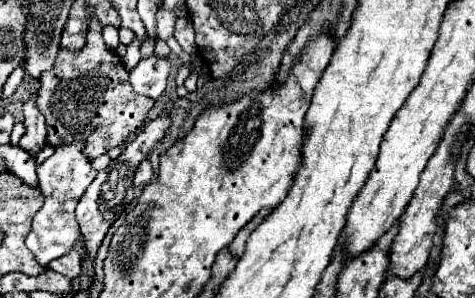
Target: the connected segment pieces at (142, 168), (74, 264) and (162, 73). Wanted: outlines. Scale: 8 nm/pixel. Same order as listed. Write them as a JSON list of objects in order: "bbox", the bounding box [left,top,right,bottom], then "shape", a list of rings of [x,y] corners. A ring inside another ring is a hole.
[{"bbox":[134,159,152,187],"shape":[[[144,159],[140,165],[138,165],[138,169],[136,169],[136,173],[134,173],[134,185],[136,187],[140,187],[140,185],[148,185],[150,181],[152,181],[152,167],[150,167],[150,161],[148,159]]]},{"bbox":[50,249,82,279],"shape":[[[72,249],[72,253],[66,253],[64,257],[58,257],[56,261],[50,261],[50,269],[60,273],[60,275],[66,275],[68,279],[72,277],[78,277],[82,273],[82,267],[80,267],[80,261],[82,261],[82,255],[80,251]]]},{"bbox":[130,55,170,99],"shape":[[[154,55],[148,59],[142,59],[132,71],[130,71],[130,83],[136,93],[158,99],[164,89],[170,75],[170,61],[168,59],[156,59]]]}]

